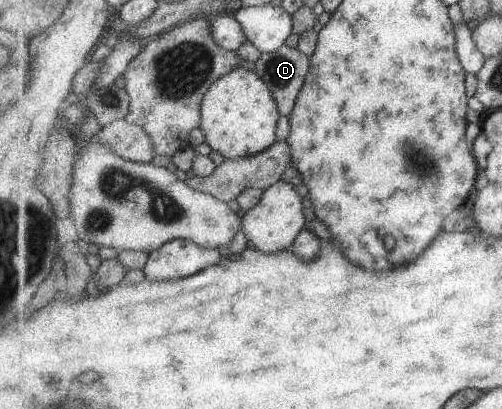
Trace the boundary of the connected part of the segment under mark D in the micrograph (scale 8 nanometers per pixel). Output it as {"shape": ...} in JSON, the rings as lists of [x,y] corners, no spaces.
{"shape":[[[283,45],[273,52],[262,53],[255,64],[255,70],[272,90],[281,115],[289,117],[309,74],[310,58],[298,47]]]}

